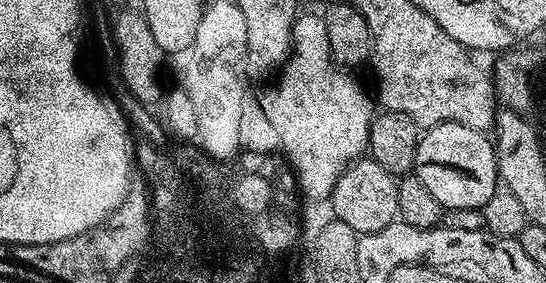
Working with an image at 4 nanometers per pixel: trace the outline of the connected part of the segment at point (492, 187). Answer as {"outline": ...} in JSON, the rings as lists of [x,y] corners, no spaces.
{"outline":[[[442,123],[427,128],[416,145],[414,174],[434,193],[441,208],[483,209],[498,190],[496,149],[485,132],[464,124]]]}

